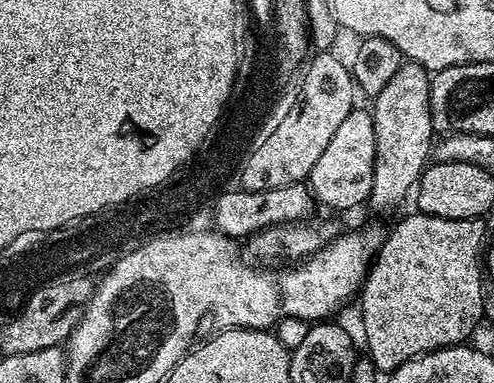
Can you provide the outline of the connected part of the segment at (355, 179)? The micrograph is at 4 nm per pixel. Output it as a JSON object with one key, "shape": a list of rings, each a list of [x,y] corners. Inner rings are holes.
{"shape":[[[355,109],[344,117],[344,122],[332,133],[328,149],[320,156],[320,161],[312,165],[308,180],[310,194],[319,204],[346,211],[349,207],[358,207],[369,200],[372,193],[372,169],[376,161],[376,129],[374,117],[369,110]]]}

